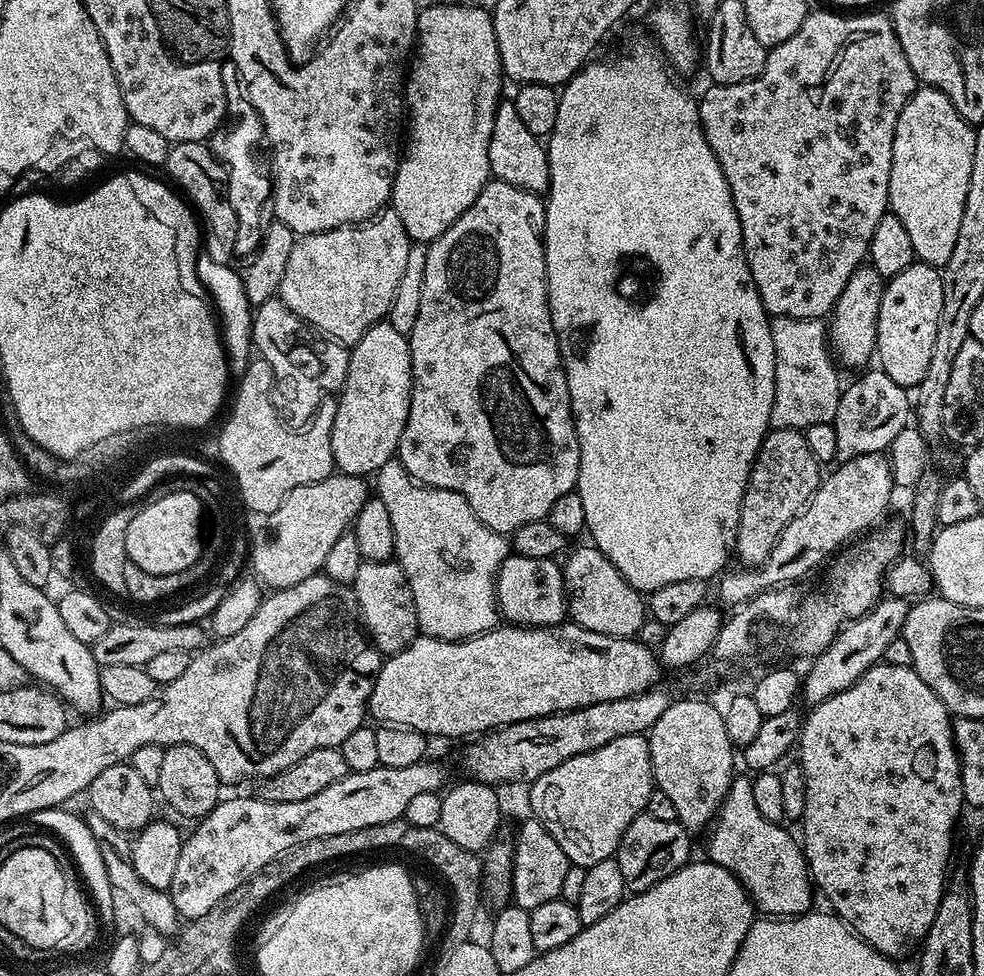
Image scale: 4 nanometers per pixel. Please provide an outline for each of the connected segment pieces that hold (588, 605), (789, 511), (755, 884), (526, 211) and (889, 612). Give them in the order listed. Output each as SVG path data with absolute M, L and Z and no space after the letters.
M594 546L587 547L573 547L562 560L564 594L568 598L567 615L571 623L598 634L635 637L636 631L646 621L645 597L637 588L630 586L630 582L626 582L622 574L618 574L614 562L610 562L606 554L602 554Z
M772 428L758 450L748 484L744 488L734 549L735 559L740 559L744 566L764 564L770 550L774 550L774 542L778 542L782 530L786 530L788 523L808 505L808 500L816 492L821 479L822 465L816 461L814 454L810 454L810 446L806 446L803 431L799 428Z
M737 775L733 779L732 789L714 817L712 833L708 836L707 859L730 870L740 879L757 913L765 912L768 918L811 913L814 885L801 841L797 837L795 840L784 829L783 823L775 824L762 818L754 802L752 781L747 775L744 776Z
M495 178L489 179L488 185L474 198L474 206L450 226L450 230L442 233L437 240L431 241L427 245L428 253L426 254L426 274L422 274L422 302L418 306L418 322L414 322L414 330L408 336L408 345L412 351L412 401L410 402L410 414L406 418L406 430L402 430L402 438L398 449L398 458L402 462L405 470L412 475L413 480L420 484L428 484L432 488L441 488L442 490L454 490L462 494L466 502L470 502L470 510L478 514L478 518L490 530L511 534L518 530L518 526L526 526L526 522L534 522L547 517L550 506L562 498L562 494L573 491L576 487L578 470L580 469L580 443L576 433L576 422L572 419L572 403L570 402L570 390L568 389L568 379L564 373L564 361L560 358L560 342L556 339L556 331L552 325L552 315L548 305L548 283L546 282L546 254L544 253L544 205L545 201L537 193L527 192L518 186L510 186L510 182L502 182Z
M889 595L878 601L868 612L862 613L858 619L848 621L834 638L834 642L830 642L830 646L826 646L826 650L822 650L809 663L812 665L809 666L808 673L803 673L802 700L804 698L808 706L826 702L826 698L842 694L842 690L854 686L854 682L858 682L858 678L862 678L866 670L881 663L886 654L886 646L901 639L909 607L907 599Z

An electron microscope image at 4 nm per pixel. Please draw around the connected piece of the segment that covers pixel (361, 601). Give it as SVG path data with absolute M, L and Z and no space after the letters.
M395 559L365 560L358 566L358 574L354 574L350 587L358 602L364 631L381 654L401 652L415 642L420 623L414 610L414 594L402 566Z

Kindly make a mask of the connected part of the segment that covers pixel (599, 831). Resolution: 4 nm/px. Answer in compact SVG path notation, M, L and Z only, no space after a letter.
M627 736L614 738L614 742L598 746L598 750L578 754L562 762L562 766L554 766L554 770L546 770L542 778L532 781L527 792L528 800L532 803L531 815L556 839L558 846L562 846L569 865L585 869L594 866L594 862L615 857L616 847L622 842L622 834L626 834L626 826L630 826L630 822L634 822L634 818L641 816L647 809L653 787L647 739L644 736Z

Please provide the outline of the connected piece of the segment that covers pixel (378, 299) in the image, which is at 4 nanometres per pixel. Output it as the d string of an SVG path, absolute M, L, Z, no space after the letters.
M391 210L379 212L370 222L347 224L334 230L299 237L294 242L294 251L290 253L290 262L286 262L286 274L282 274L278 298L294 316L317 332L345 346L357 344L362 334L381 323L391 310L413 243L406 234L406 226L402 226L402 218Z

